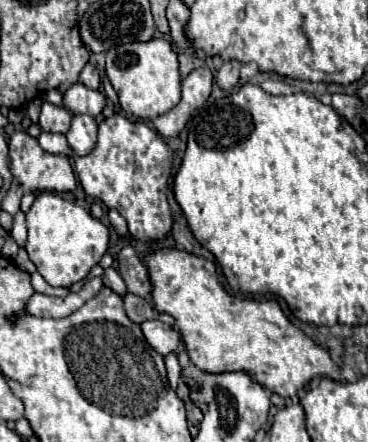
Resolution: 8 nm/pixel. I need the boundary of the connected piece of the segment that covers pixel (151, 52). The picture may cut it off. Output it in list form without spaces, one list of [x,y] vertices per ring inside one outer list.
[[[151,39],[151,41],[133,41],[127,45],[119,45],[111,51],[107,51],[107,75],[117,91],[119,105],[127,115],[139,117],[139,119],[155,119],[157,115],[163,115],[171,111],[181,101],[181,75],[179,75],[179,61],[173,45],[165,39]]]

